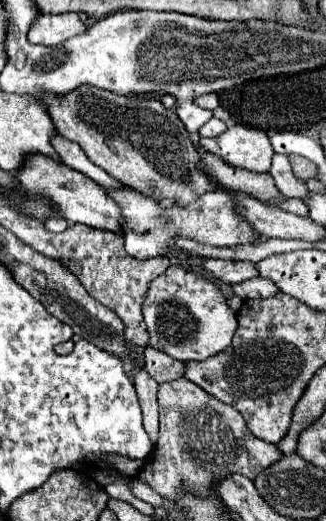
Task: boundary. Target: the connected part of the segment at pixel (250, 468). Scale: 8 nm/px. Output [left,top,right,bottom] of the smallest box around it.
[140,378,282,502]

